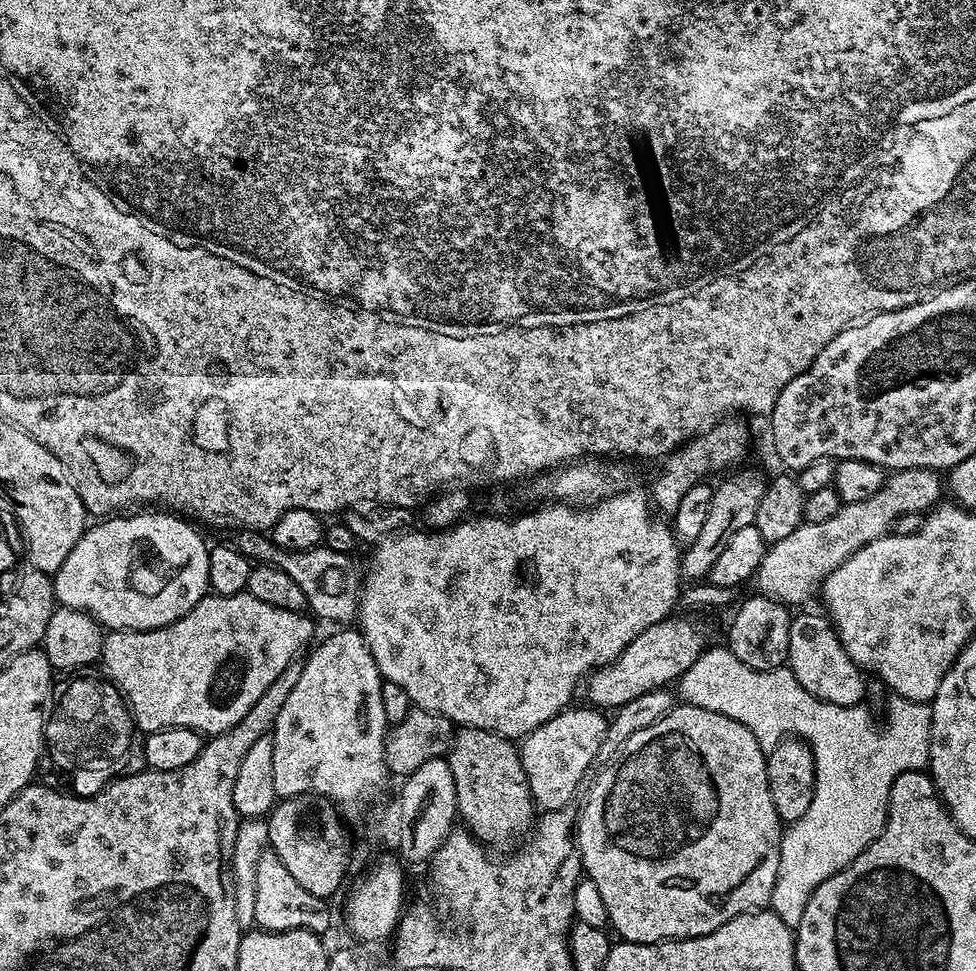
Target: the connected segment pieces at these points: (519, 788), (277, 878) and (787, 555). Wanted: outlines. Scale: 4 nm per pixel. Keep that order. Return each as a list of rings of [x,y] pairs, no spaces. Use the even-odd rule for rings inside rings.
[[[457,727],[452,737],[452,749],[448,751],[446,759],[450,774],[454,774],[456,810],[462,824],[464,820],[463,827],[493,853],[511,853],[529,835],[534,824],[534,801],[526,782],[526,770],[522,770],[519,747],[490,730]]]
[[[267,851],[258,860],[258,895],[254,902],[255,927],[265,932],[285,932],[286,930],[310,930],[317,934],[332,924],[332,912],[328,900],[318,898],[318,894],[310,894],[290,875],[290,870],[282,863],[282,858],[274,851]]]
[[[915,468],[914,470],[893,471],[885,479],[882,490],[874,494],[871,498],[866,498],[866,502],[841,503],[838,514],[826,522],[810,522],[809,524],[800,524],[794,534],[789,534],[787,538],[782,538],[782,542],[771,545],[765,551],[762,562],[758,566],[754,577],[755,591],[762,596],[768,596],[771,600],[777,600],[779,604],[795,606],[795,604],[804,604],[812,595],[821,591],[824,579],[834,571],[846,558],[862,546],[874,542],[878,538],[889,535],[893,531],[895,522],[902,518],[902,514],[914,514],[915,512],[927,513],[929,510],[941,503],[945,495],[946,484],[942,479],[941,473],[935,468]]]

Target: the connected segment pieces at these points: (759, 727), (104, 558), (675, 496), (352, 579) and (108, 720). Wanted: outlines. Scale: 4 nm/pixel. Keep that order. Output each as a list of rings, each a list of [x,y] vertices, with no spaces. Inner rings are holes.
[[[709,646],[704,649],[704,653],[698,658],[698,662],[694,662],[694,666],[690,666],[690,670],[686,670],[678,681],[680,687],[679,699],[686,704],[693,704],[702,710],[714,710],[714,714],[722,714],[726,718],[734,718],[734,722],[742,722],[742,726],[746,726],[746,730],[750,730],[750,734],[754,734],[754,738],[758,738],[758,746],[764,753],[770,753],[780,745],[781,740],[785,738],[795,738],[803,740],[808,748],[812,751],[814,758],[814,770],[816,771],[816,781],[814,782],[814,798],[810,798],[810,810],[806,810],[806,814],[802,814],[802,818],[791,821],[783,829],[780,838],[780,861],[778,862],[778,878],[774,882],[774,894],[772,895],[772,903],[770,911],[778,914],[778,918],[782,918],[782,922],[786,922],[786,926],[795,929],[802,922],[802,914],[806,910],[806,902],[814,894],[814,890],[818,886],[822,886],[822,882],[826,882],[826,878],[830,878],[834,874],[838,874],[846,866],[850,866],[850,862],[854,862],[854,858],[861,856],[865,850],[879,838],[884,829],[884,823],[888,820],[888,795],[894,786],[894,778],[898,778],[907,772],[918,772],[928,768],[928,755],[930,754],[930,746],[932,745],[932,710],[928,704],[919,704],[913,700],[907,700],[898,695],[891,697],[892,701],[888,704],[888,709],[884,712],[884,724],[876,724],[876,720],[870,713],[864,709],[864,706],[854,708],[843,708],[842,706],[834,706],[828,700],[820,700],[817,696],[811,696],[809,692],[800,683],[792,669],[785,666],[775,668],[774,670],[754,670],[750,666],[746,666],[746,662],[738,662],[738,658],[734,658],[734,654],[726,646]]]
[[[140,510],[137,516],[128,516],[124,514],[116,514],[111,518],[101,519],[96,525],[85,527],[82,538],[78,538],[74,550],[70,550],[70,554],[66,554],[66,562],[62,562],[62,566],[54,573],[52,585],[56,591],[57,605],[73,608],[79,612],[89,612],[92,617],[108,630],[127,630],[130,632],[145,632],[146,630],[154,630],[162,626],[170,626],[174,622],[178,622],[178,618],[182,618],[186,614],[190,614],[190,610],[194,610],[194,606],[204,596],[209,595],[208,586],[209,578],[209,545],[204,545],[204,540],[187,524],[187,519],[179,520],[171,511],[168,512],[148,512],[152,510]]]
[[[725,418],[715,424],[707,432],[692,437],[687,444],[663,457],[664,469],[660,477],[652,484],[650,500],[657,513],[671,514],[678,510],[678,502],[682,502],[682,494],[690,490],[690,486],[701,483],[711,472],[724,468],[727,464],[736,464],[748,452],[748,428],[740,418]]]
[[[240,530],[235,533],[234,547],[249,561],[270,564],[281,568],[298,586],[302,586],[302,594],[306,594],[307,611],[317,621],[329,620],[332,626],[344,626],[355,621],[360,607],[360,585],[362,583],[362,568],[355,564],[347,552],[330,550],[326,547],[311,548],[301,552],[282,550],[271,538],[263,532]]]
[[[78,678],[68,683],[57,695],[54,710],[49,713],[44,727],[45,751],[48,757],[68,776],[71,791],[78,796],[96,796],[124,769],[127,756],[133,749],[136,736],[135,721],[127,700],[111,681],[96,678]]]

